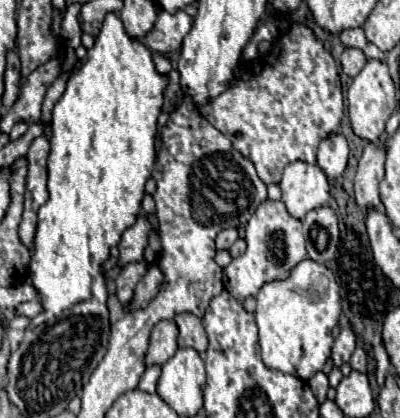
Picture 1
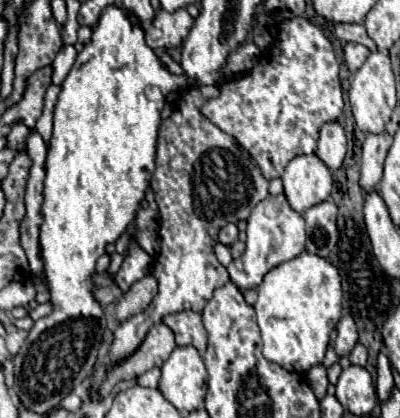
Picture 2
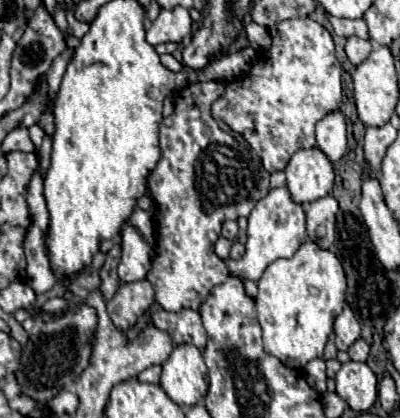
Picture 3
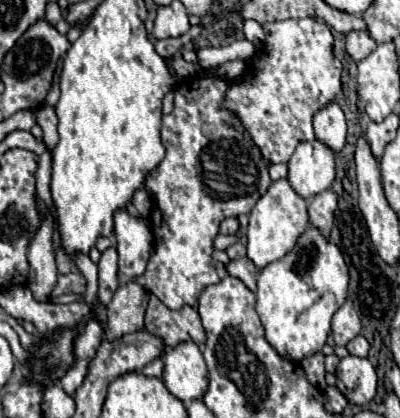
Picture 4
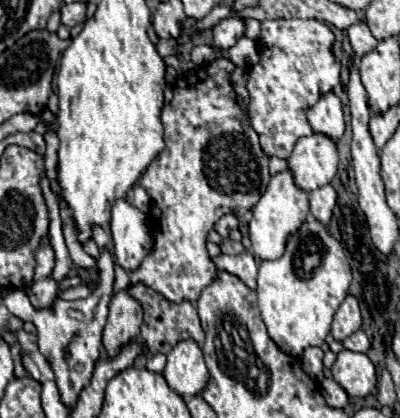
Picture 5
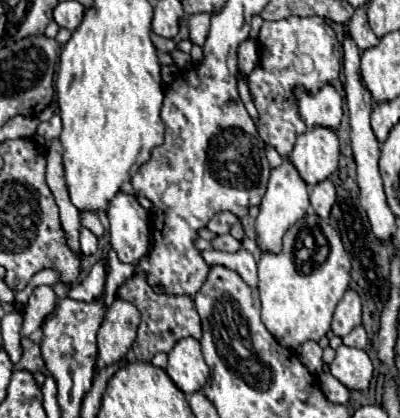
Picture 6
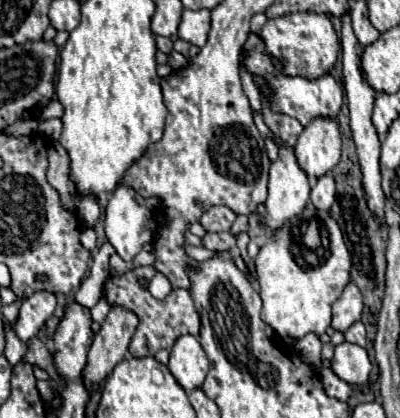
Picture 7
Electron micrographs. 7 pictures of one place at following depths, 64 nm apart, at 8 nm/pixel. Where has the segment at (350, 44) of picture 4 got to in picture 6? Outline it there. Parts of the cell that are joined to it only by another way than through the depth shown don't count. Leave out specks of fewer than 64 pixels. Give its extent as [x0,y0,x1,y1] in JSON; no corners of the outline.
[348,6,378,50]

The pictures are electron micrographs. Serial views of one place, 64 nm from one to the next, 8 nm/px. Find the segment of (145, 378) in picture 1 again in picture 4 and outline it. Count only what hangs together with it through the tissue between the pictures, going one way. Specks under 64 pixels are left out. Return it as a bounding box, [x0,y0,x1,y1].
[142,358,164,378]

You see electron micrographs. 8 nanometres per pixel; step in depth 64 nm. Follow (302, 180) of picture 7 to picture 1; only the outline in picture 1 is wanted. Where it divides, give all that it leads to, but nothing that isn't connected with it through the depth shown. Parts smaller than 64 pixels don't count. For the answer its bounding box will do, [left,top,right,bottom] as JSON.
[226,200,306,300]

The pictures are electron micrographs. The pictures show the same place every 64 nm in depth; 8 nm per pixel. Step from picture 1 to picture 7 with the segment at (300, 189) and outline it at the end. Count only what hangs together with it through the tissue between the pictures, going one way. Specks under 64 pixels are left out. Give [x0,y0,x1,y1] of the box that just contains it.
[294,116,342,178]

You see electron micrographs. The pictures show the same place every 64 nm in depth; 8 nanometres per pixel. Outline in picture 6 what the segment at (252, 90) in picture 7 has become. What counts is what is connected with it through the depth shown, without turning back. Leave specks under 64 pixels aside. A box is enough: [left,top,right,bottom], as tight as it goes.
[238,40,258,78]

